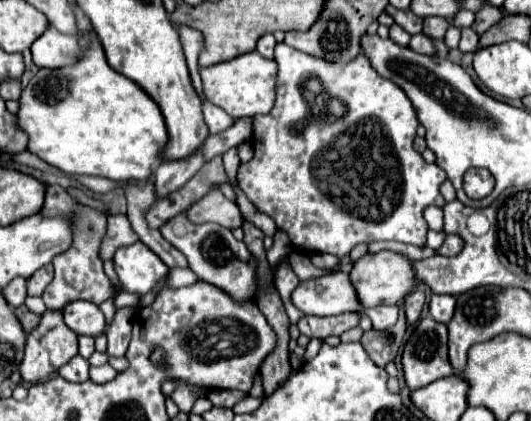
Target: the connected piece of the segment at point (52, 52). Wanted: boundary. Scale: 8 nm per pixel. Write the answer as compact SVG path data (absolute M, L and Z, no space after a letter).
M53 25L31 45L33 61L37 67L57 69L75 63L79 57L77 37L59 33Z

